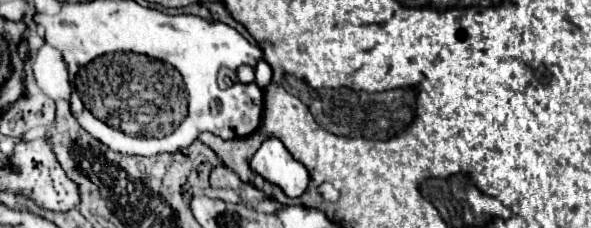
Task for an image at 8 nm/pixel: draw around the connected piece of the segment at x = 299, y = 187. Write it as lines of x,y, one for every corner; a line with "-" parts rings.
266,140
255,153
250,166
264,180
276,184
286,196
298,198
308,188
308,170
296,162
280,140

